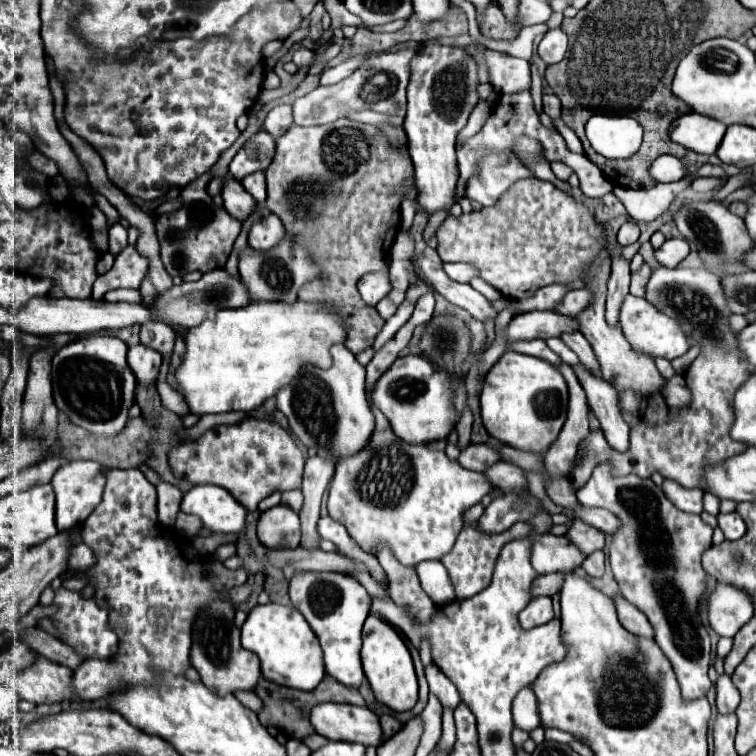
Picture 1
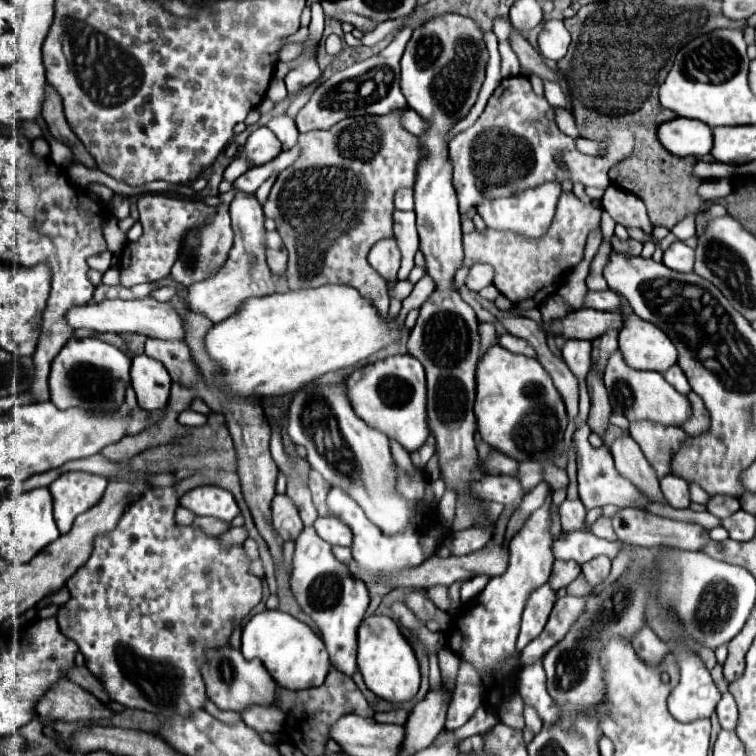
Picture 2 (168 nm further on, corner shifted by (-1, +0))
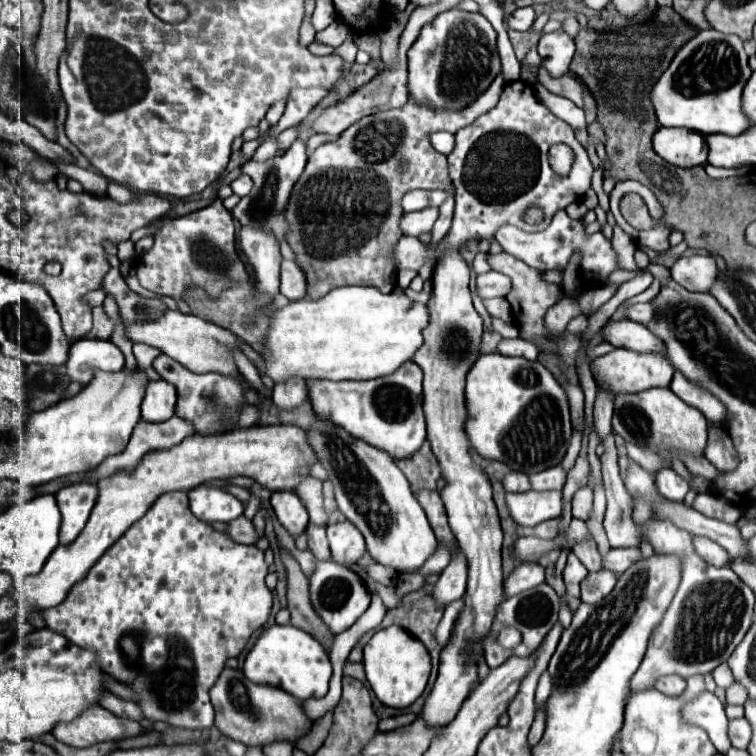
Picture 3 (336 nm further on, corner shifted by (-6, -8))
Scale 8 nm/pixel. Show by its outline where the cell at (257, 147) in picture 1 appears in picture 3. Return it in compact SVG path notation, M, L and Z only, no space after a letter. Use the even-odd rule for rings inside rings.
M291 127L291 129L283 131L283 133L279 133L279 135L277 135L277 139L275 139L275 145L277 145L277 149L279 149L279 151L285 151L285 149L289 149L289 145L295 141L295 137L297 137L297 135L299 135L297 127Z

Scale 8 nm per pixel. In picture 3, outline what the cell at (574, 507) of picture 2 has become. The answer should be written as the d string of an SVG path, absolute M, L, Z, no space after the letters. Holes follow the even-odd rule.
M593 537L575 543L573 553L579 557L579 561L581 561L589 571L601 571L601 555L599 555L599 551L597 551L597 543L593 541Z

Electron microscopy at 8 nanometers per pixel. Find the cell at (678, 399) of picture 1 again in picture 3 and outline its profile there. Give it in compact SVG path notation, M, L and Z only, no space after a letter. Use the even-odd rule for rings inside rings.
M709 425L709 439L705 447L705 457L719 469L719 471L733 471L737 463L737 455L727 431L719 425Z

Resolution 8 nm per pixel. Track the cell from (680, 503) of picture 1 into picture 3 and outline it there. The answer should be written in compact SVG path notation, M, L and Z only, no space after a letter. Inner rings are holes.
M673 469L657 471L655 485L659 487L659 493L671 501L683 501L689 491L689 485Z

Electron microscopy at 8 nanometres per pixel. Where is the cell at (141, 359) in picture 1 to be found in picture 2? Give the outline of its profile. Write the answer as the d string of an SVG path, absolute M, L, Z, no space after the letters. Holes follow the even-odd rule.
M138 355L132 359L130 377L138 405L142 409L154 411L154 409L162 409L168 403L172 379L162 363L150 359L148 355Z

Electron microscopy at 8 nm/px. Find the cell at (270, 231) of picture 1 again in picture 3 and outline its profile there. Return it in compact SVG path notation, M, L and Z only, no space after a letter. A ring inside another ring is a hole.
M283 259L283 263L281 263L281 293L287 299L307 297L307 285L303 279L303 271L299 271L295 261Z

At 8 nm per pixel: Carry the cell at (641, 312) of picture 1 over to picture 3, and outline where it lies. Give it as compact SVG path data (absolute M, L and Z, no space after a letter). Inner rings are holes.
M613 349L611 353L597 357L593 363L593 375L597 379L597 385L613 391L613 395L617 393L639 393L643 389L653 389L653 387L669 387L671 377L675 373L675 369L671 367L671 363L667 361L667 357L663 353L637 353L637 351L629 351L629 349Z

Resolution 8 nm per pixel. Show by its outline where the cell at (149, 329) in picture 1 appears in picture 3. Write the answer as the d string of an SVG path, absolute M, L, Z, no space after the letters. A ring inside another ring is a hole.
M159 355L153 361L153 369L167 379L169 383L173 383L177 387L177 415L183 415L183 419L191 419L191 423L195 423L197 433L203 435L213 435L219 429L231 427L237 423L237 415L241 409L241 397L243 397L243 387L239 385L237 379L225 377L221 373L193 373L187 367L183 367L181 363L173 361L167 355ZM219 383L219 397L211 397L215 393L215 387Z

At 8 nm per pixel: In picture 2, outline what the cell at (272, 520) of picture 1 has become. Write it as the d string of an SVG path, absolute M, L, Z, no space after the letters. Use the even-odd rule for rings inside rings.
M276 495L272 499L272 517L274 517L274 529L284 541L288 539L294 541L304 527L298 509L294 507L294 501L288 495Z

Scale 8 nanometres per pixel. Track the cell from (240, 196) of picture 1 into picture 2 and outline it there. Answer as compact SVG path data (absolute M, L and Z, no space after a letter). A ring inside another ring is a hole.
M236 191L234 201L230 203L230 215L232 215L234 245L226 265L214 277L194 283L188 289L188 301L192 311L206 315L212 323L220 323L222 319L228 319L250 297L276 293L276 285L274 285L270 267L266 263L266 249L264 249L266 227L264 227L264 213L258 199L254 195Z

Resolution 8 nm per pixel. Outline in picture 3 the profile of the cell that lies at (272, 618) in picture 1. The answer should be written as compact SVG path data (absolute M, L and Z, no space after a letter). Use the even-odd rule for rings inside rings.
M273 623L261 631L259 639L249 649L243 663L243 673L247 675L247 679L255 683L271 683L273 687L281 687L295 699L305 701L311 697L323 697L329 691L333 669L331 669L329 653L323 649L323 645L317 639L293 627L291 623L287 625Z

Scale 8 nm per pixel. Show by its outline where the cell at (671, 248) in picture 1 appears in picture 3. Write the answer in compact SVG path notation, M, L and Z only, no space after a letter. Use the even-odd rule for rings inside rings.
M681 255L671 267L671 277L689 291L709 291L717 265L711 255Z

